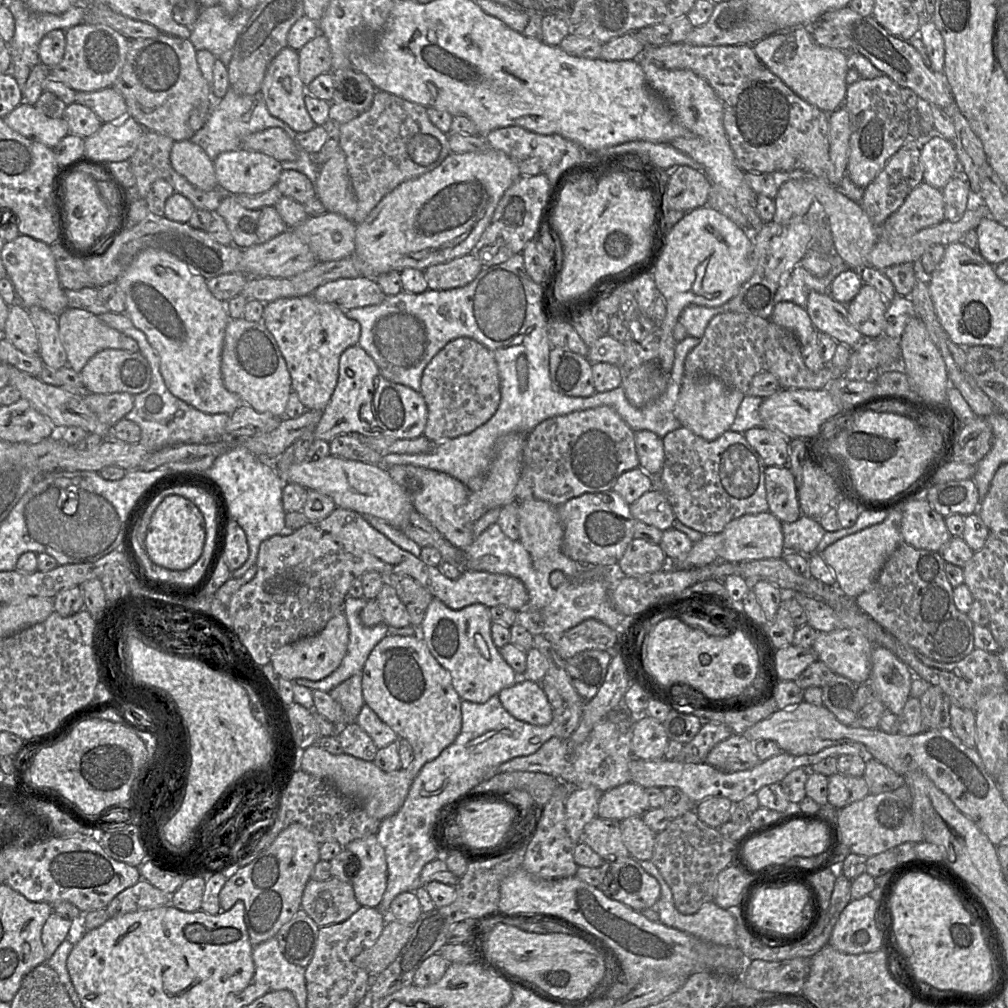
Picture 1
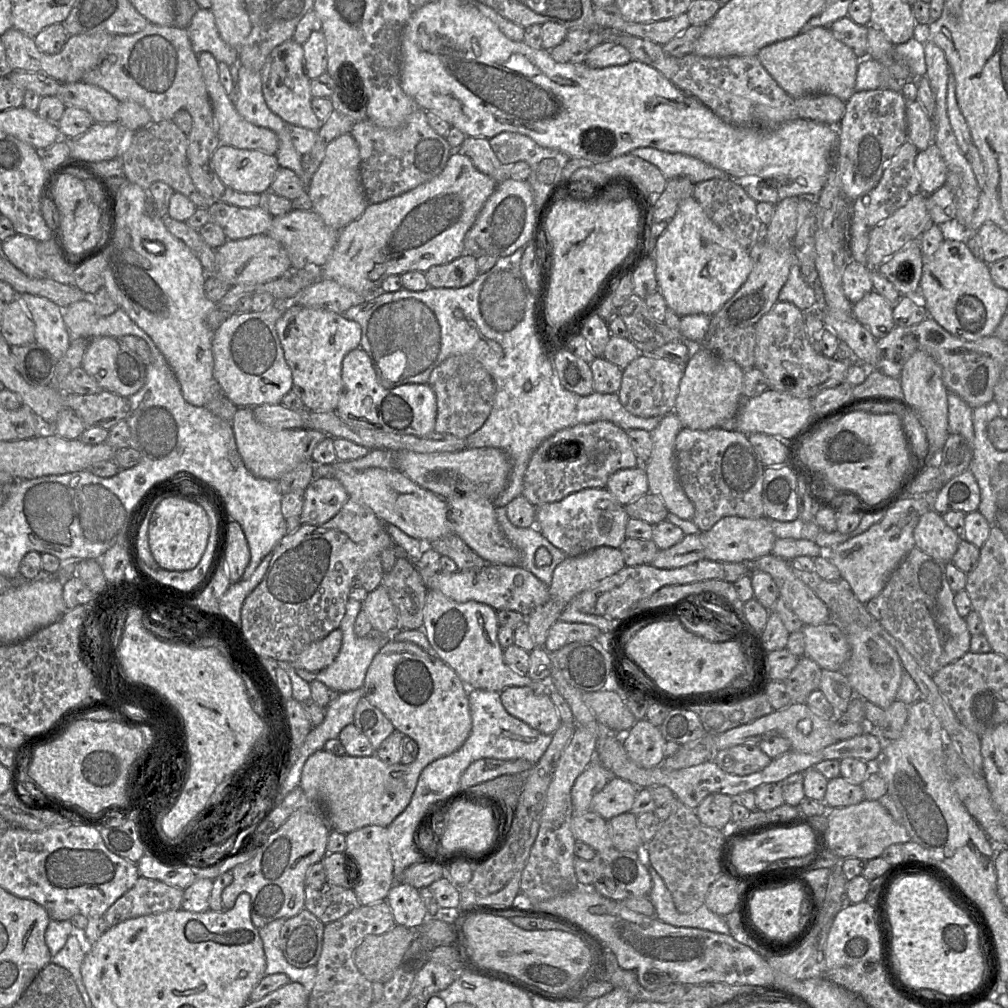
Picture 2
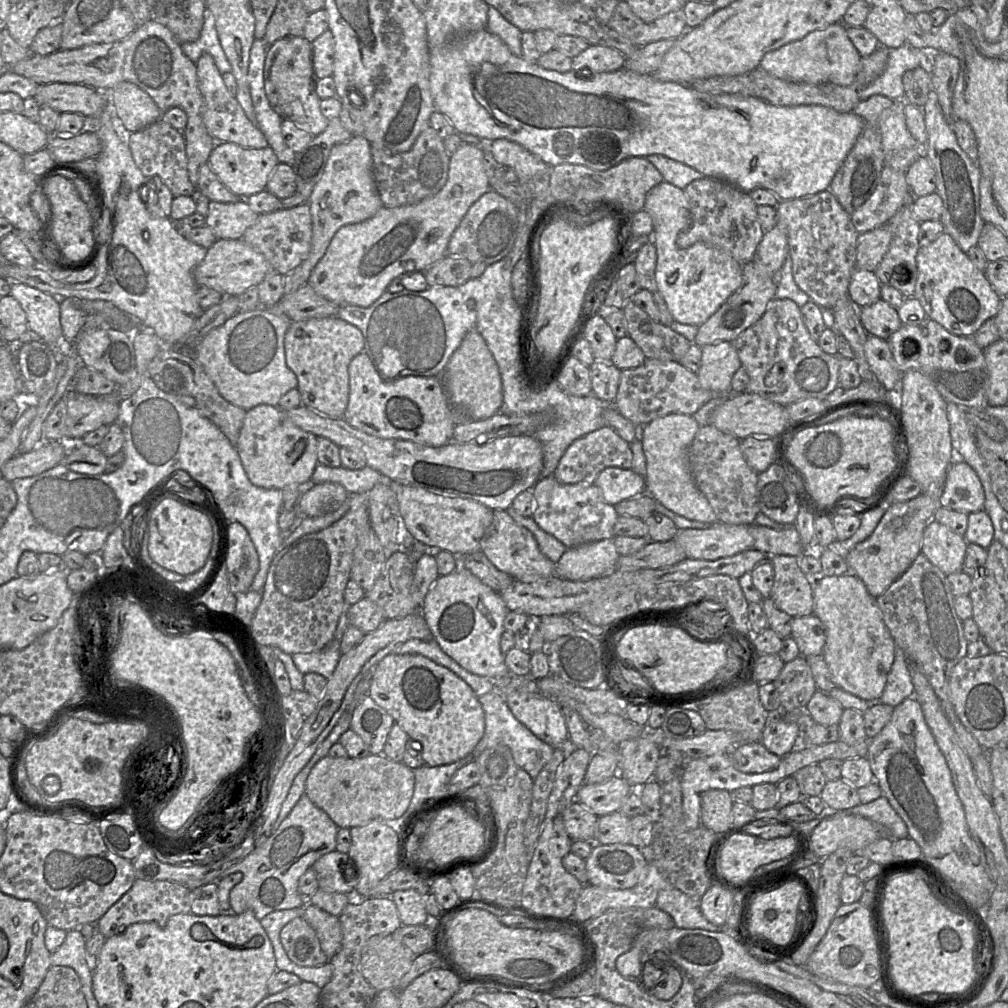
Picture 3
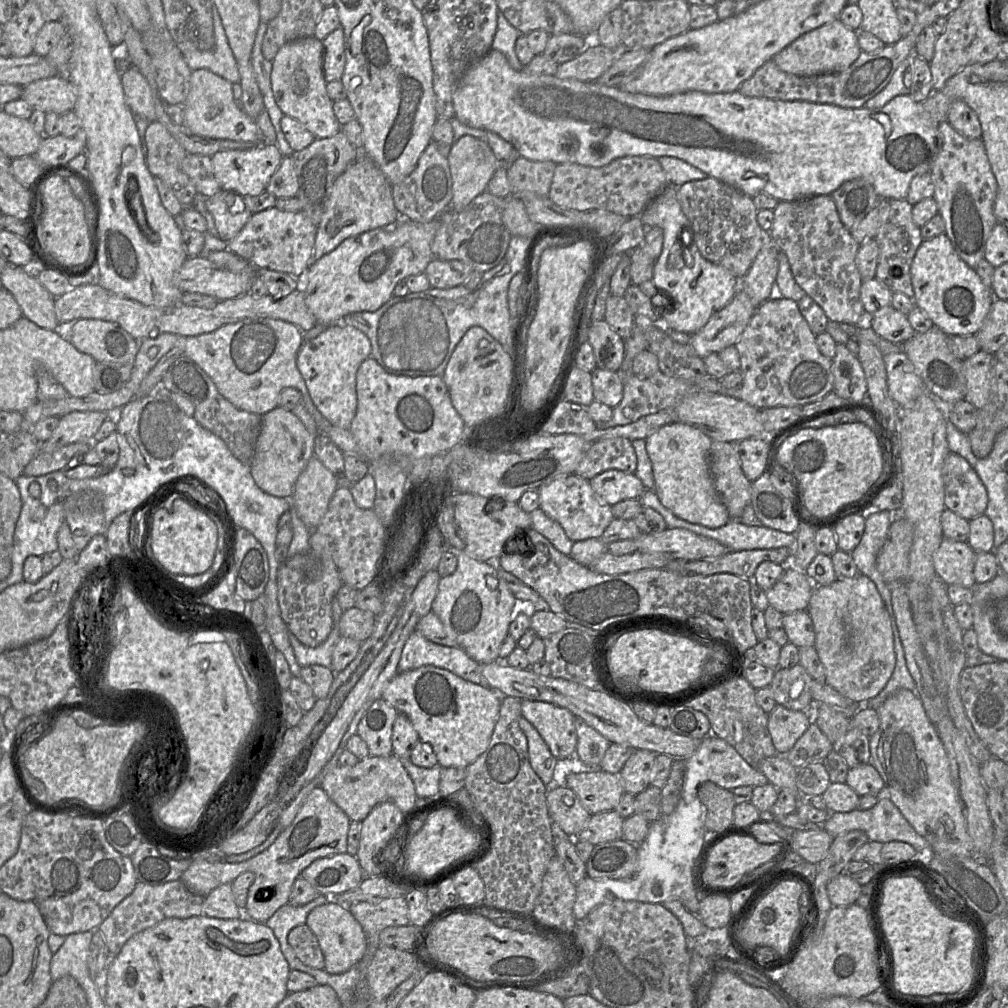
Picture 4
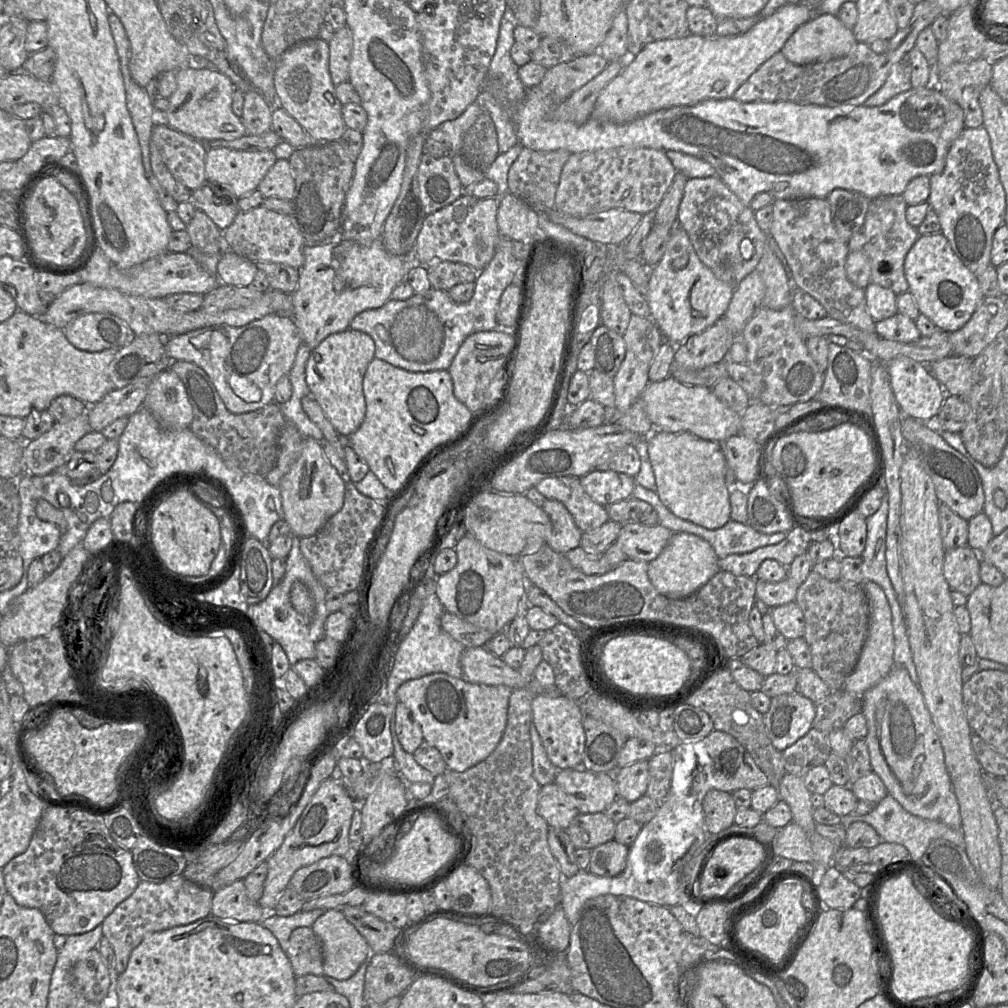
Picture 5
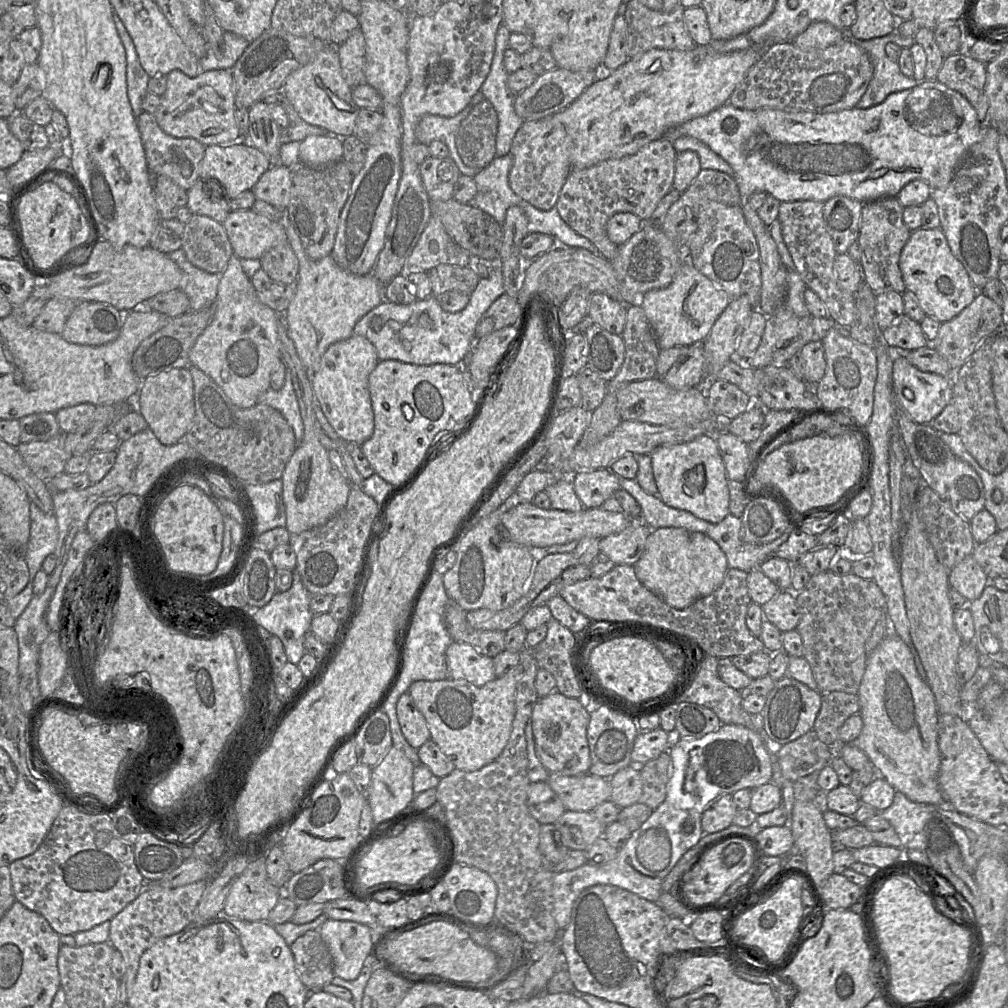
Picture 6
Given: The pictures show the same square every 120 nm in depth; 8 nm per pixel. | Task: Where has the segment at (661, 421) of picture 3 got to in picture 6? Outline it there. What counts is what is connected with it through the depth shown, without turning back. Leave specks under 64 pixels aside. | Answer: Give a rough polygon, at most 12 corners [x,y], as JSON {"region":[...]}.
{"region":[[715,435],[651,453],[659,497],[710,523],[730,513]]}

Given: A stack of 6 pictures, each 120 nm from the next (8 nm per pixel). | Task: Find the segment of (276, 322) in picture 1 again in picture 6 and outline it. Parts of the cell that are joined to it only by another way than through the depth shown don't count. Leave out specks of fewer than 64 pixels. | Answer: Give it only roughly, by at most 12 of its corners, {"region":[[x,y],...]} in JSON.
{"region":[[353,334],[331,344],[311,376],[336,434],[373,434],[368,377],[373,344]]}

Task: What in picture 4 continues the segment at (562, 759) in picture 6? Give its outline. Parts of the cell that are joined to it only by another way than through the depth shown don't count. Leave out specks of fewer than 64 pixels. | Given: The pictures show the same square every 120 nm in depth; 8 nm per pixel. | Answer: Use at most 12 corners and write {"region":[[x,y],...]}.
{"region":[[544,701],[521,713],[556,759],[575,754],[576,716]]}

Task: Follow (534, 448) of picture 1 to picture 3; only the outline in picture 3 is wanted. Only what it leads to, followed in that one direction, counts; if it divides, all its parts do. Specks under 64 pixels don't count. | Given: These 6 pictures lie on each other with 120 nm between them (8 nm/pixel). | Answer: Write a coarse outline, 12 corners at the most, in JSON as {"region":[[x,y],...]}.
{"region":[[605,425],[574,440],[553,476],[594,484],[632,467],[630,443]]}

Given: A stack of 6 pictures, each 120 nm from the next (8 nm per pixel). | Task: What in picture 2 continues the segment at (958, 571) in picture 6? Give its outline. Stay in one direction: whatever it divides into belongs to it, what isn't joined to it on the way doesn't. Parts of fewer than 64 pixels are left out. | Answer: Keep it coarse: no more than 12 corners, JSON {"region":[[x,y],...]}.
{"region":[[934,510],[919,519],[915,546],[951,562],[961,537]]}

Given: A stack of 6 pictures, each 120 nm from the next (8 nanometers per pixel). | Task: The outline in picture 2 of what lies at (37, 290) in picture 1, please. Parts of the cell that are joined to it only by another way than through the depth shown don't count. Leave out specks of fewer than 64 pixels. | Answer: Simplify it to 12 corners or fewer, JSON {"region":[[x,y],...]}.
{"region":[[16,233],[2,242],[8,260],[29,277],[46,277],[35,239]]}

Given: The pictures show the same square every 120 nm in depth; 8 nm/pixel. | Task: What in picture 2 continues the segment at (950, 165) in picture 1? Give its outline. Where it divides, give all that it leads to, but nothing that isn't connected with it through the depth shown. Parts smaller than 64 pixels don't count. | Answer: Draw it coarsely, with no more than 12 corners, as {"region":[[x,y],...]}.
{"region":[[932,142],[915,158],[920,191],[931,194],[946,181],[947,167]]}

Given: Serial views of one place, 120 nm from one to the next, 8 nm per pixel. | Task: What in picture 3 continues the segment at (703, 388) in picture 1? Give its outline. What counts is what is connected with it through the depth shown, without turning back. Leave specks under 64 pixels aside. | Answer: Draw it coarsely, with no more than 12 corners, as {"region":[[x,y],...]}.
{"region":[[733,342],[701,349],[701,386],[729,392],[742,365]]}

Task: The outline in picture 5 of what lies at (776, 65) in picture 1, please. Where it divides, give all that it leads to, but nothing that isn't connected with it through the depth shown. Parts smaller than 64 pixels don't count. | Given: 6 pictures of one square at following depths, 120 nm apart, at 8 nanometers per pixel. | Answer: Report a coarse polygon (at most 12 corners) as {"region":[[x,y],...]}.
{"region":[[815,14],[781,52],[805,65],[843,57],[857,43],[836,15]]}

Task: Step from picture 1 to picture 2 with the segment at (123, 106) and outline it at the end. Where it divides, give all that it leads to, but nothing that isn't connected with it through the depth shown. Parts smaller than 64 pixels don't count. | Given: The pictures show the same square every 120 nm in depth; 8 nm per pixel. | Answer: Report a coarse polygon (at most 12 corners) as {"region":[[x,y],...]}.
{"region":[[62,83],[56,97],[96,123],[118,122],[120,102],[103,88]]}

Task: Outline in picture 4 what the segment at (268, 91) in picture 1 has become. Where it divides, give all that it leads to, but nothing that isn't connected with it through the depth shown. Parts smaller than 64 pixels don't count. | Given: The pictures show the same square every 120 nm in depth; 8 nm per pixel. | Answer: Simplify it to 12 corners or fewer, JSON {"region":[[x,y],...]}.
{"region":[[323,42],[284,44],[271,88],[315,138],[342,125],[323,75]]}

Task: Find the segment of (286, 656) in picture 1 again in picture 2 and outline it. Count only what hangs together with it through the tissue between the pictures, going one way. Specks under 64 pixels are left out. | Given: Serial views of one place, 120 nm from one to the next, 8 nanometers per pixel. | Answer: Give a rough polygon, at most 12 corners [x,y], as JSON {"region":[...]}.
{"region":[[340,628],[307,647],[291,665],[309,672],[328,667],[342,644]]}

